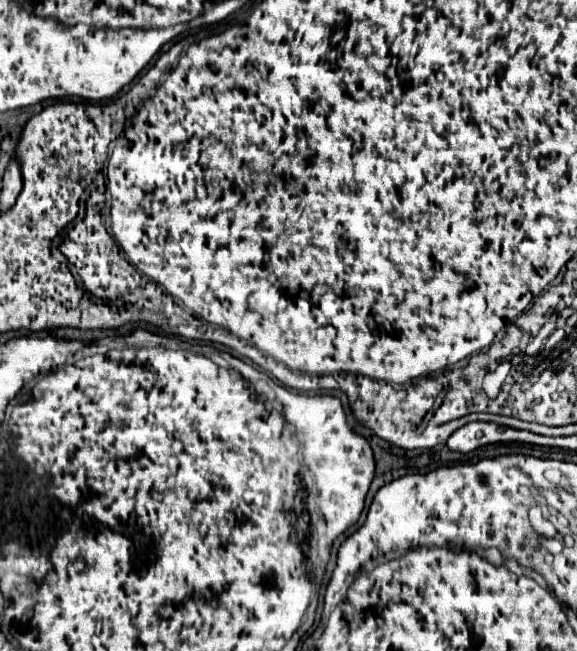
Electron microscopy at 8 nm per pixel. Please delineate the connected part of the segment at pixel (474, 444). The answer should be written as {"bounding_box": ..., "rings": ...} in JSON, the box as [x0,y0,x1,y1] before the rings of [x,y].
{"bounding_box":[447,423,541,453],"rings":[[[469,423],[451,435],[447,445],[453,451],[469,453],[481,445],[499,443],[499,441],[521,441],[523,437],[533,439],[533,437],[541,437],[541,435],[533,435],[529,431],[517,431],[517,429],[495,425],[495,423]]]}

